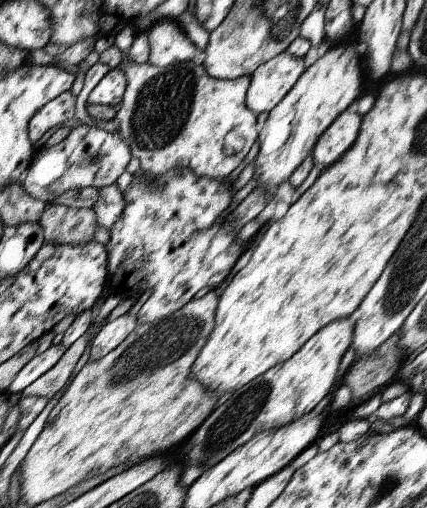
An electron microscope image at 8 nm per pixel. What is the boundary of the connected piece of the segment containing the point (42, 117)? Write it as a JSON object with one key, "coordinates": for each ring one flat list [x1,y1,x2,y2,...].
{"coordinates":[[70,90,61,93,59,97,46,103,31,118,28,125,29,139,34,144,39,141,47,131,61,127,67,121,75,118,76,97,73,97]]}

